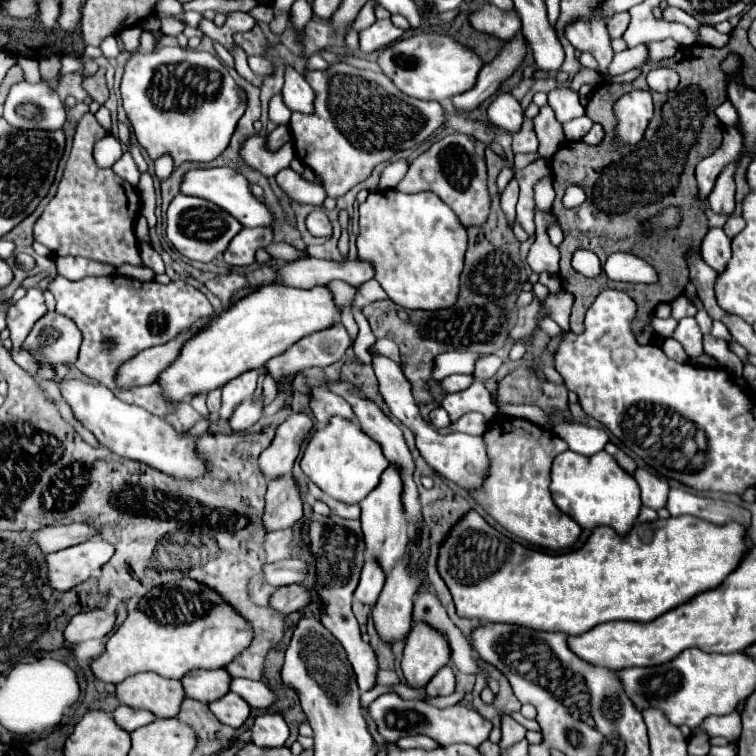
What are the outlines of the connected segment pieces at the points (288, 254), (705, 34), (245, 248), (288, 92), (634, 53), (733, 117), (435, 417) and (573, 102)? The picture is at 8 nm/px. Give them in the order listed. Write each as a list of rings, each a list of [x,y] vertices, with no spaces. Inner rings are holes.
[[[272,242],[266,249],[271,257],[276,260],[283,259],[285,261],[293,261],[308,256],[306,250],[300,251],[285,242]]]
[[[705,25],[699,27],[699,33],[701,33],[701,39],[705,41],[705,45],[709,45],[709,47],[725,47],[731,39],[731,35],[723,35],[723,33],[719,33],[711,27],[705,27]]]
[[[241,229],[223,253],[223,263],[229,267],[247,267],[255,261],[255,251],[267,247],[271,241],[271,229]]]
[[[293,69],[285,71],[285,85],[283,85],[283,103],[295,113],[313,113],[315,93],[309,83]]]
[[[639,45],[637,49],[627,49],[623,53],[615,53],[613,61],[611,61],[611,67],[608,68],[609,75],[621,75],[633,67],[641,67],[647,59],[647,49],[645,45]]]
[[[725,101],[723,105],[719,105],[719,107],[715,109],[715,115],[717,115],[719,121],[721,121],[723,125],[727,125],[727,127],[731,127],[731,125],[737,123],[737,111],[735,111],[735,107],[731,105],[731,101]]]
[[[437,407],[437,409],[431,411],[431,423],[433,423],[433,427],[437,427],[437,429],[451,425],[449,415],[447,415],[447,411],[445,411],[443,407]]]
[[[569,87],[553,89],[549,93],[549,107],[553,109],[553,113],[561,125],[585,115],[583,105],[579,103],[579,95],[575,91],[571,91]]]

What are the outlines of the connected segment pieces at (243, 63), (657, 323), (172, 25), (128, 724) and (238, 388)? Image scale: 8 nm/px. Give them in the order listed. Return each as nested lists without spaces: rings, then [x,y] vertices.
[[[235,47],[235,49],[231,51],[231,55],[233,55],[233,59],[235,59],[235,69],[237,69],[237,73],[239,73],[245,81],[249,81],[251,85],[261,87],[261,85],[263,85],[263,77],[257,77],[257,75],[249,69],[245,51],[243,51],[243,49],[239,49],[239,47]]]
[[[651,317],[651,327],[653,327],[653,331],[657,333],[657,335],[661,335],[661,337],[669,337],[673,331],[675,331],[675,327],[677,327],[677,321],[673,319],[673,317],[669,317],[669,319],[659,319],[659,317]]]
[[[169,17],[167,21],[163,21],[163,25],[161,25],[161,31],[165,35],[179,35],[183,29],[185,29],[185,25],[181,21],[175,21],[173,17]]]
[[[121,705],[113,711],[113,715],[117,717],[117,723],[127,729],[127,731],[135,731],[143,725],[149,725],[153,723],[157,717],[155,713],[151,711],[145,711],[145,709],[133,709],[133,707],[127,707],[127,705]]]
[[[245,371],[221,387],[221,393],[223,393],[221,411],[219,411],[221,420],[227,421],[237,409],[237,405],[241,405],[245,399],[253,395],[257,387],[257,377],[259,377],[259,371]]]

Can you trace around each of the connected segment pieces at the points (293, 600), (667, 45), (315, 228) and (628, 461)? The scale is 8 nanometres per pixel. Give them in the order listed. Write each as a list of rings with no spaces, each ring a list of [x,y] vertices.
[[[297,583],[297,585],[279,587],[275,591],[275,595],[271,597],[269,605],[273,605],[273,609],[289,615],[293,611],[301,611],[303,607],[311,605],[311,601],[313,601],[313,595],[301,583]]]
[[[671,38],[648,42],[646,46],[649,51],[647,62],[658,62],[664,58],[673,57],[680,47],[679,44]]]
[[[313,209],[307,215],[307,229],[315,235],[315,237],[329,237],[331,235],[331,223],[327,219],[327,213],[321,209]]]
[[[609,445],[607,447],[607,451],[615,457],[615,461],[627,471],[627,473],[633,473],[633,469],[637,469],[637,465],[635,465],[635,461],[629,457],[629,455],[625,455],[621,449],[617,449],[617,447],[613,447],[613,445]]]

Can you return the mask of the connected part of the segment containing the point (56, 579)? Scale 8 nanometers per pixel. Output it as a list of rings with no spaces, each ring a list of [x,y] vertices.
[[[91,539],[69,549],[49,553],[49,583],[57,591],[69,591],[71,587],[87,581],[113,557],[113,545],[103,539]]]

